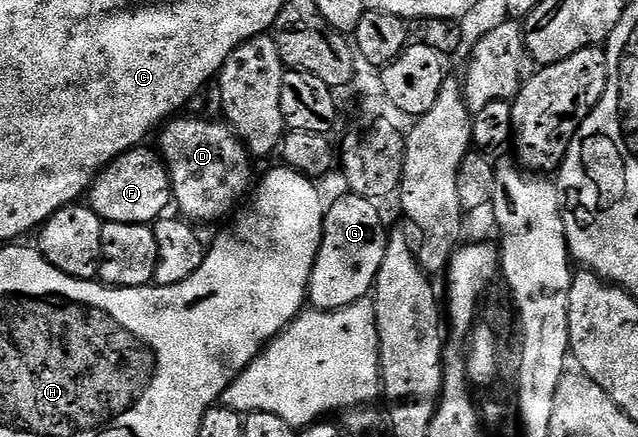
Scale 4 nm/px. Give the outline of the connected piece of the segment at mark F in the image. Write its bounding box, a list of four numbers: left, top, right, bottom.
[89,145,173,225]

